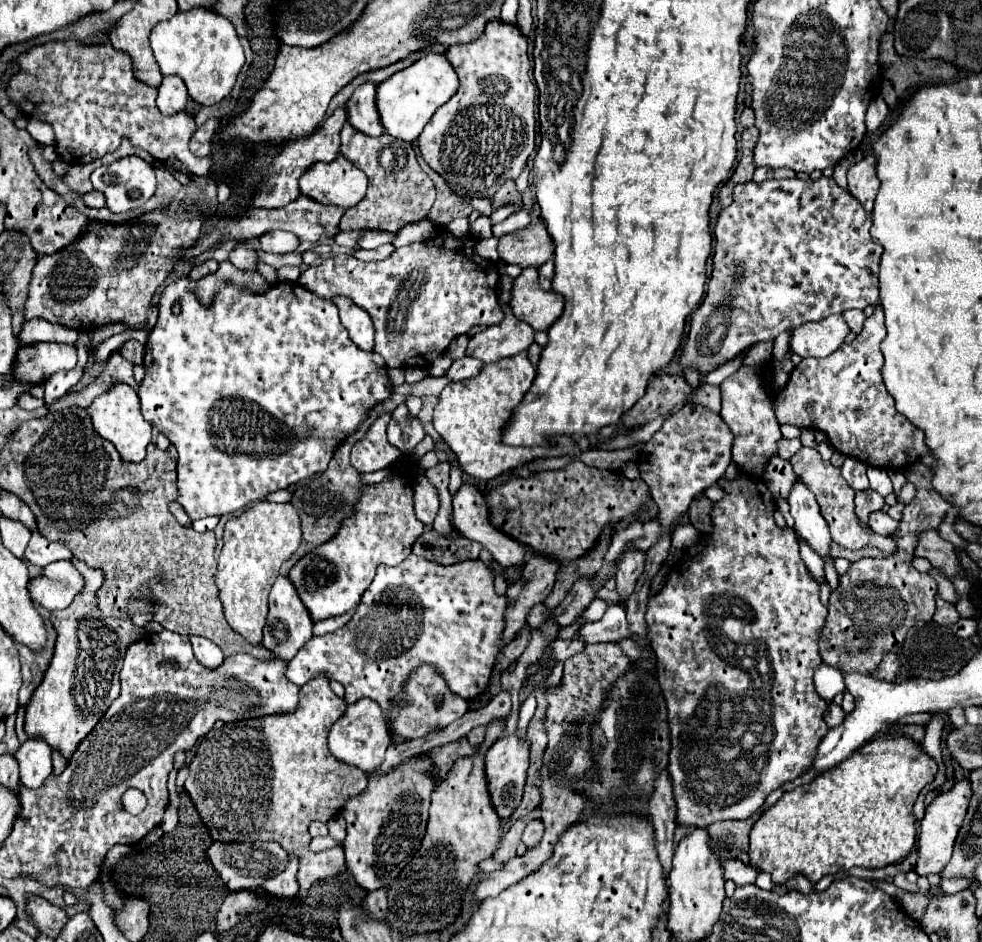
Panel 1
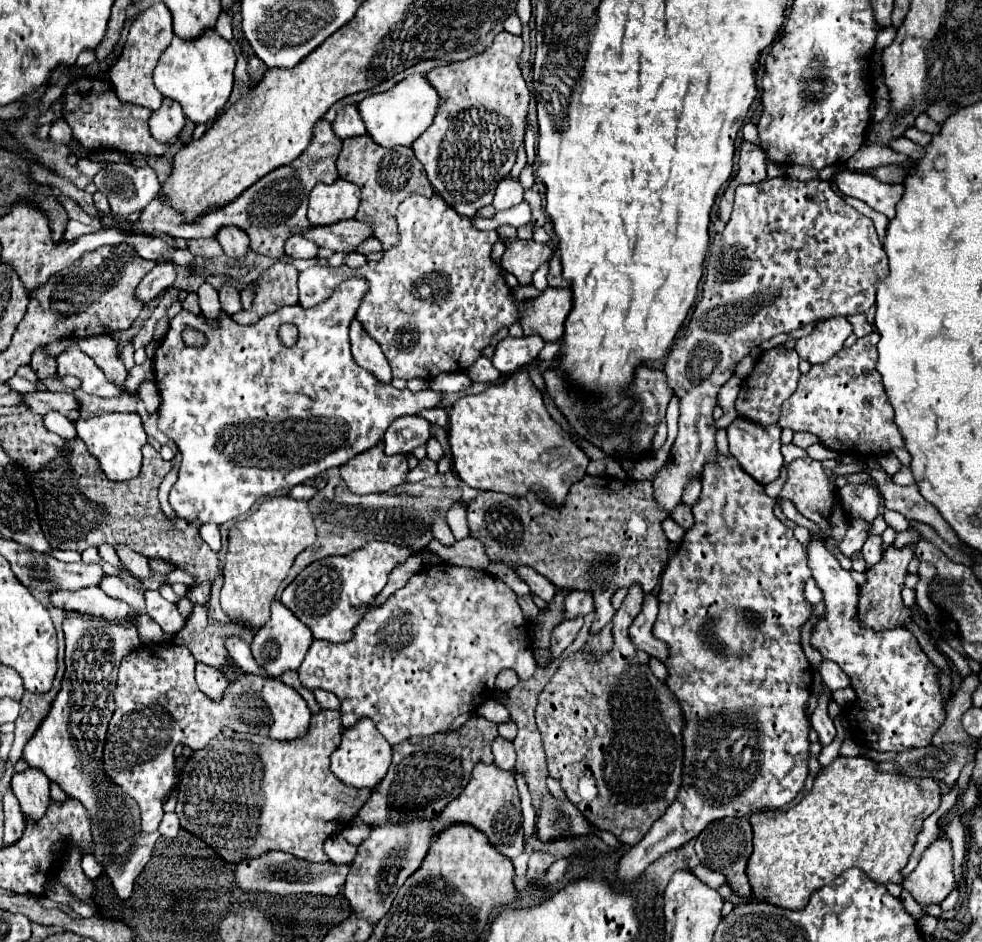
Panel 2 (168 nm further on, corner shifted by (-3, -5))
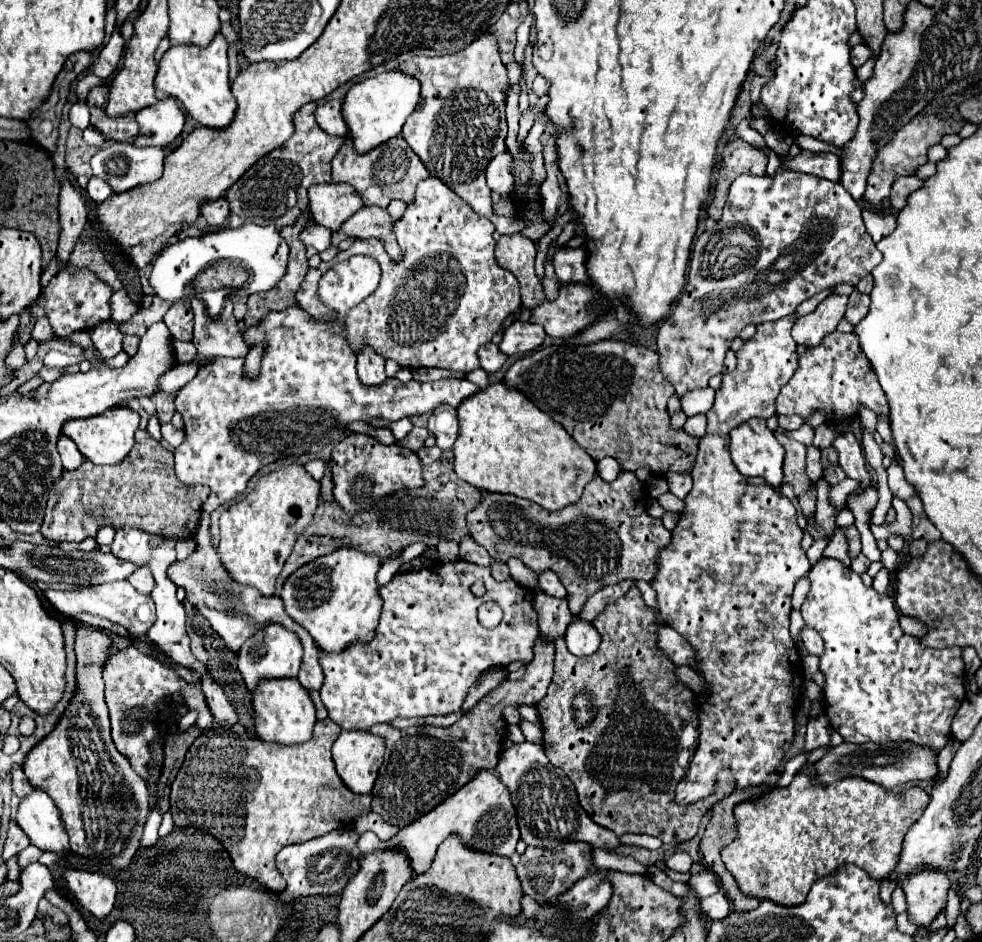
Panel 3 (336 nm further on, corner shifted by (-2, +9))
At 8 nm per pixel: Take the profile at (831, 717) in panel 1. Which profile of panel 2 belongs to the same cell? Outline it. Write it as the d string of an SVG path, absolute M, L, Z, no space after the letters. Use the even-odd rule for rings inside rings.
M825 688L821 692L821 698L819 698L819 705L815 708L813 714L811 714L811 726L813 730L819 734L819 740L823 746L831 744L833 738L835 738L835 726L833 726L833 720L831 716L827 714L827 706L829 703L829 697L831 695L831 690Z

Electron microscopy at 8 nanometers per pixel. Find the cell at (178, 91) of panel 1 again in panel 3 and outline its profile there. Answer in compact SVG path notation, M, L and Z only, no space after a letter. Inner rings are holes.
M166 98L150 108L142 108L136 112L136 122L140 126L138 136L134 138L136 146L168 146L172 144L184 130L184 112L176 104L176 100Z

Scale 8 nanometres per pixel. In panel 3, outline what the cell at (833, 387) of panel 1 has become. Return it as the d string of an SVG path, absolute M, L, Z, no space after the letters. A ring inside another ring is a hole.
M836 330L826 334L818 346L806 348L806 352L800 354L794 376L786 386L782 386L776 398L776 412L808 418L814 410L822 410L828 420L842 420L856 414L862 404L872 408L878 416L888 416L884 392L874 376L874 370L870 368L870 362L866 362L866 356L862 356L858 340L854 340L852 332L842 334Z

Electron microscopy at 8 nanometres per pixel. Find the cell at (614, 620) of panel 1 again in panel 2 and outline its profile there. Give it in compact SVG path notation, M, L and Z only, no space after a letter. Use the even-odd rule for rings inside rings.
M651 592L643 600L639 616L629 626L629 640L639 650L643 650L649 656L655 656L661 662L665 662L665 658L667 658L667 646L661 640L657 640L653 636L653 632L651 632L655 618L657 618L657 596Z

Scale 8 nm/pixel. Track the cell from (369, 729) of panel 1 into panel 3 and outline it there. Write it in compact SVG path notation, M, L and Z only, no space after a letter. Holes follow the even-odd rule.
M342 730L332 746L336 772L354 794L370 794L384 752L384 740L362 730Z

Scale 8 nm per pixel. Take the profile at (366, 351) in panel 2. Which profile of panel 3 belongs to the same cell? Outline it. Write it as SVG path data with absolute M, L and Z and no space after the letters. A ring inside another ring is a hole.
M364 348L358 354L358 378L364 386L380 386L388 378L384 372L384 358L372 348Z

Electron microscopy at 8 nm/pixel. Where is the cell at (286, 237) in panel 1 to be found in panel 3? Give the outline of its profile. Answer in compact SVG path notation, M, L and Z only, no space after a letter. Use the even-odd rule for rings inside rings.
M310 226L306 228L302 234L300 234L300 240L306 244L306 246L314 246L318 252L330 248L332 244L332 232L328 228L322 228L322 226Z

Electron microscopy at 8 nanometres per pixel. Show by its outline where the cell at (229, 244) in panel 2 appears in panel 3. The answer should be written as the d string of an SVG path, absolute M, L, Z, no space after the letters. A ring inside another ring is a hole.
M222 196L222 198L218 198L218 200L208 200L208 202L202 202L202 206L200 206L202 210L200 210L200 214L208 220L208 224L210 226L220 226L220 224L224 224L224 220L226 220L226 216L230 214L230 210L228 210L228 202L226 202L226 198Z

